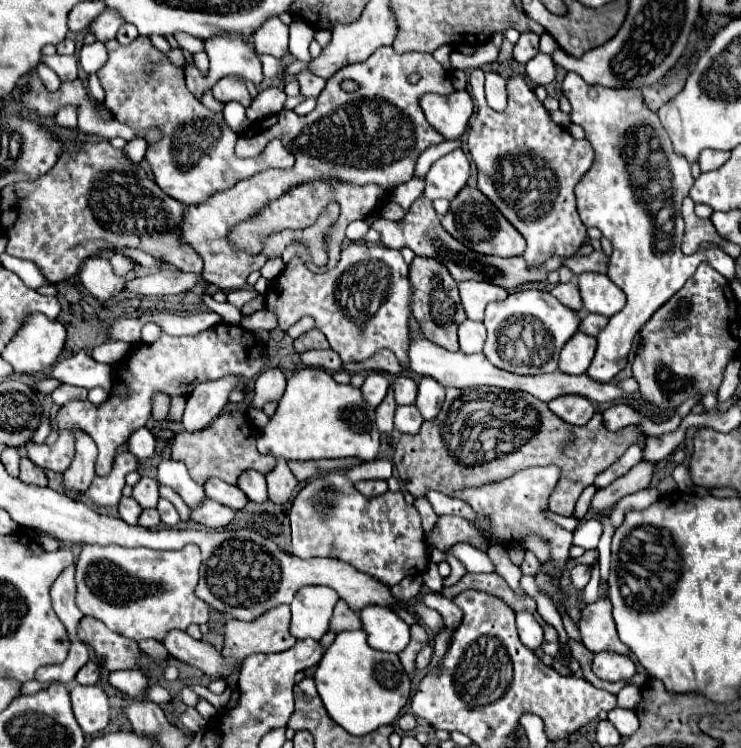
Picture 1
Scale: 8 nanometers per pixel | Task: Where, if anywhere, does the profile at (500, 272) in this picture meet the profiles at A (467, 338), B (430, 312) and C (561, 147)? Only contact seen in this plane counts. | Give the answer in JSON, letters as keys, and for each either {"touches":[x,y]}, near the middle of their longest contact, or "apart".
{"A":"apart","B":{"touches":[441,263]},"C":{"touches":[541,264]}}

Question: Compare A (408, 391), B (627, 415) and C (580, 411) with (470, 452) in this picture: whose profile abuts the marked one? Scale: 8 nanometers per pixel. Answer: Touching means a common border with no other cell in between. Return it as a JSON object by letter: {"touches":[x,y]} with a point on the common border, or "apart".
{"A":"apart","B":{"touches":[614,430]},"C":{"touches":[568,421]}}

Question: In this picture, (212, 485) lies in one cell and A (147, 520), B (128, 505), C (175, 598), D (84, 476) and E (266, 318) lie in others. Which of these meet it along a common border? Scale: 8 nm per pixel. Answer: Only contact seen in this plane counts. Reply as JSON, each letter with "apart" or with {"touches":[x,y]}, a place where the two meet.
{"A":"apart","B":"apart","C":"apart","D":"apart","E":"apart"}

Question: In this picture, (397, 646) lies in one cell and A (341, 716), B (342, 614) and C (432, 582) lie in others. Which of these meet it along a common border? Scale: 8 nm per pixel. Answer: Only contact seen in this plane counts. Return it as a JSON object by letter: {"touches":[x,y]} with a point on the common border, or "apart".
{"A":{"touches":[374,647]},"B":{"touches":[360,619]},"C":"apart"}

